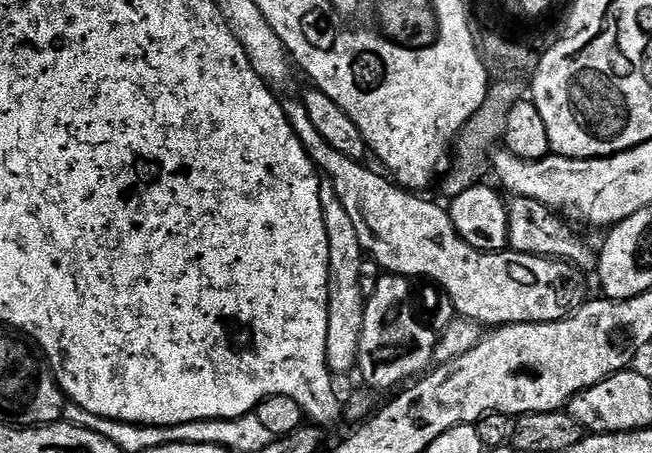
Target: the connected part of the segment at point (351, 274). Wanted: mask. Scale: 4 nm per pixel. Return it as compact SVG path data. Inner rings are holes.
M326 178L320 182L320 201L323 221L326 222L327 240L330 242L330 270L328 271L328 325L326 326L326 358L333 374L348 372L357 367L360 343L364 329L366 297L361 286L361 262L364 251L358 242L354 222L338 199L334 184Z

